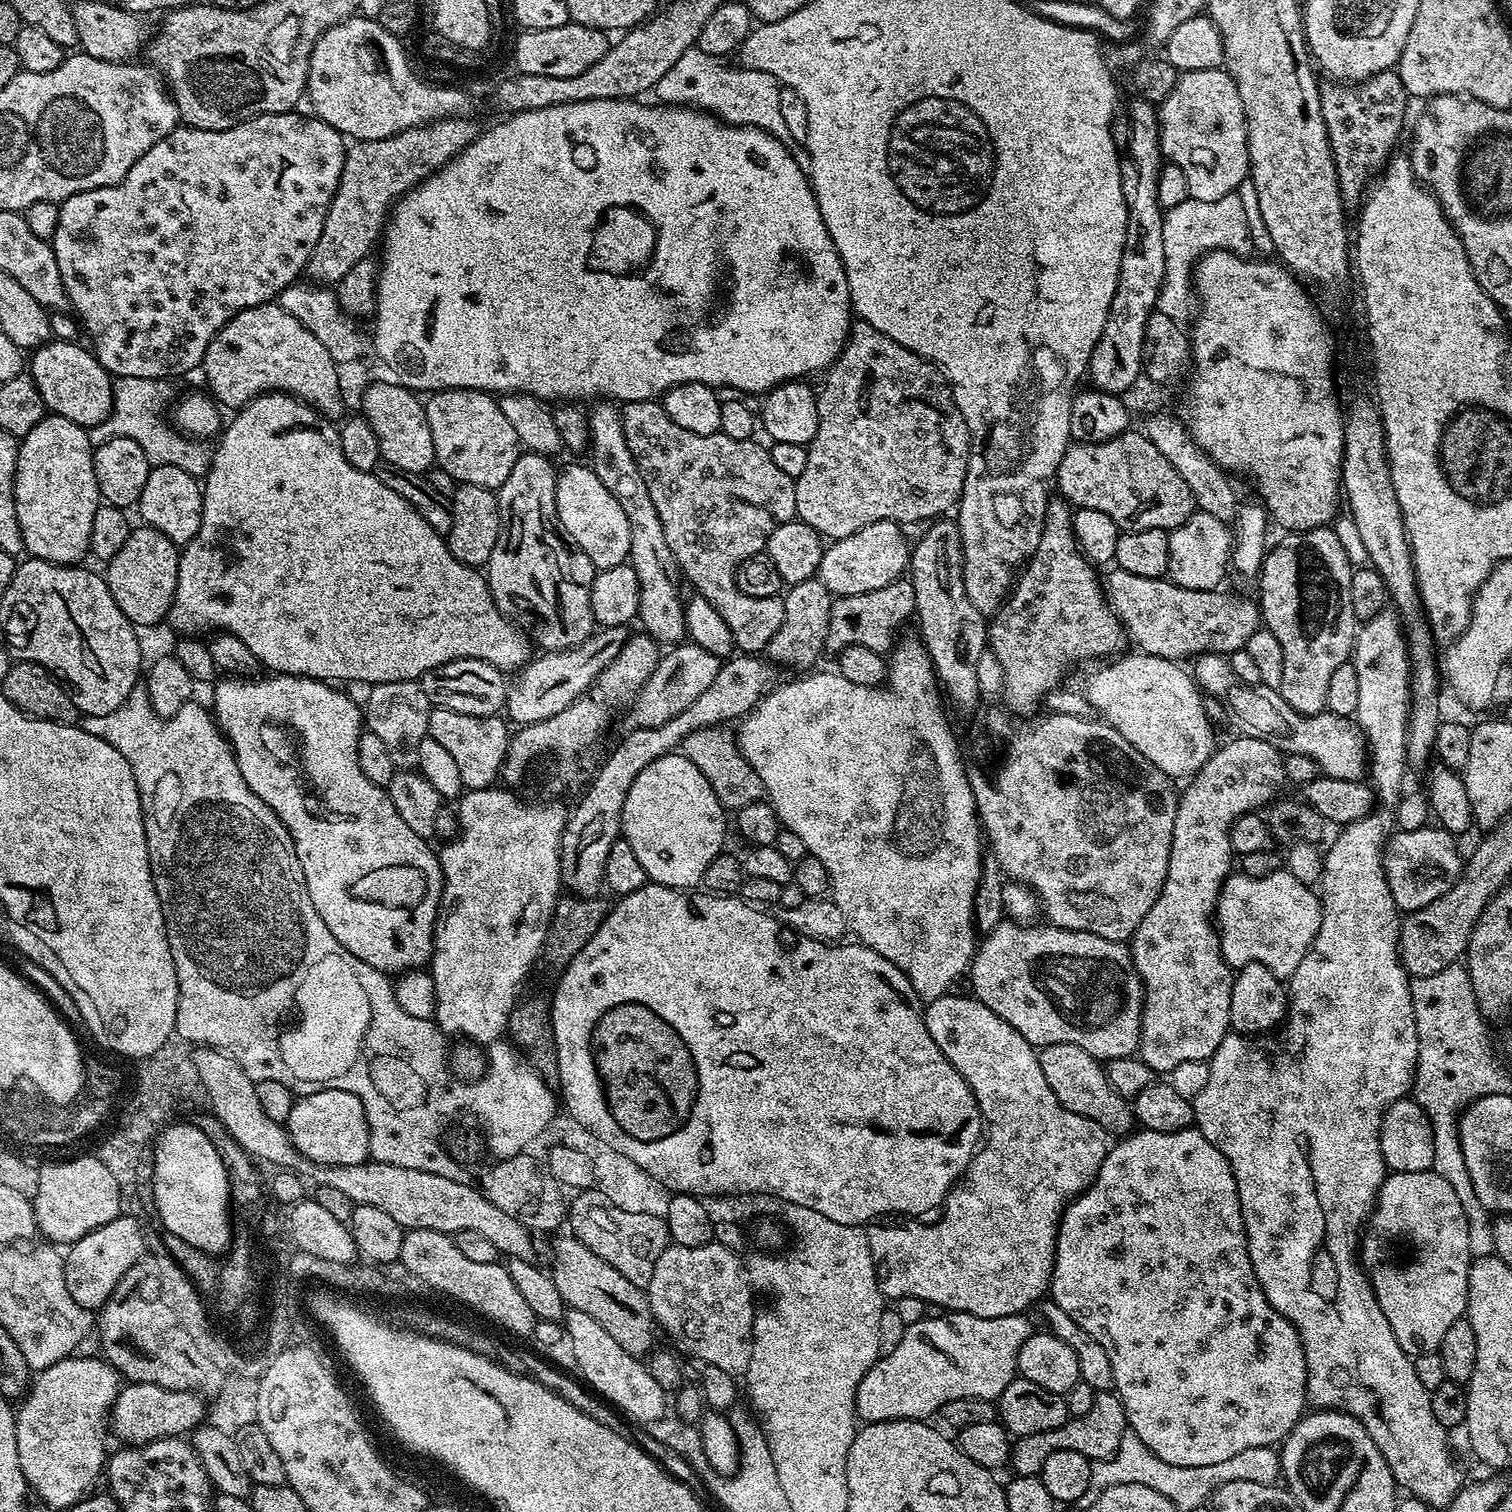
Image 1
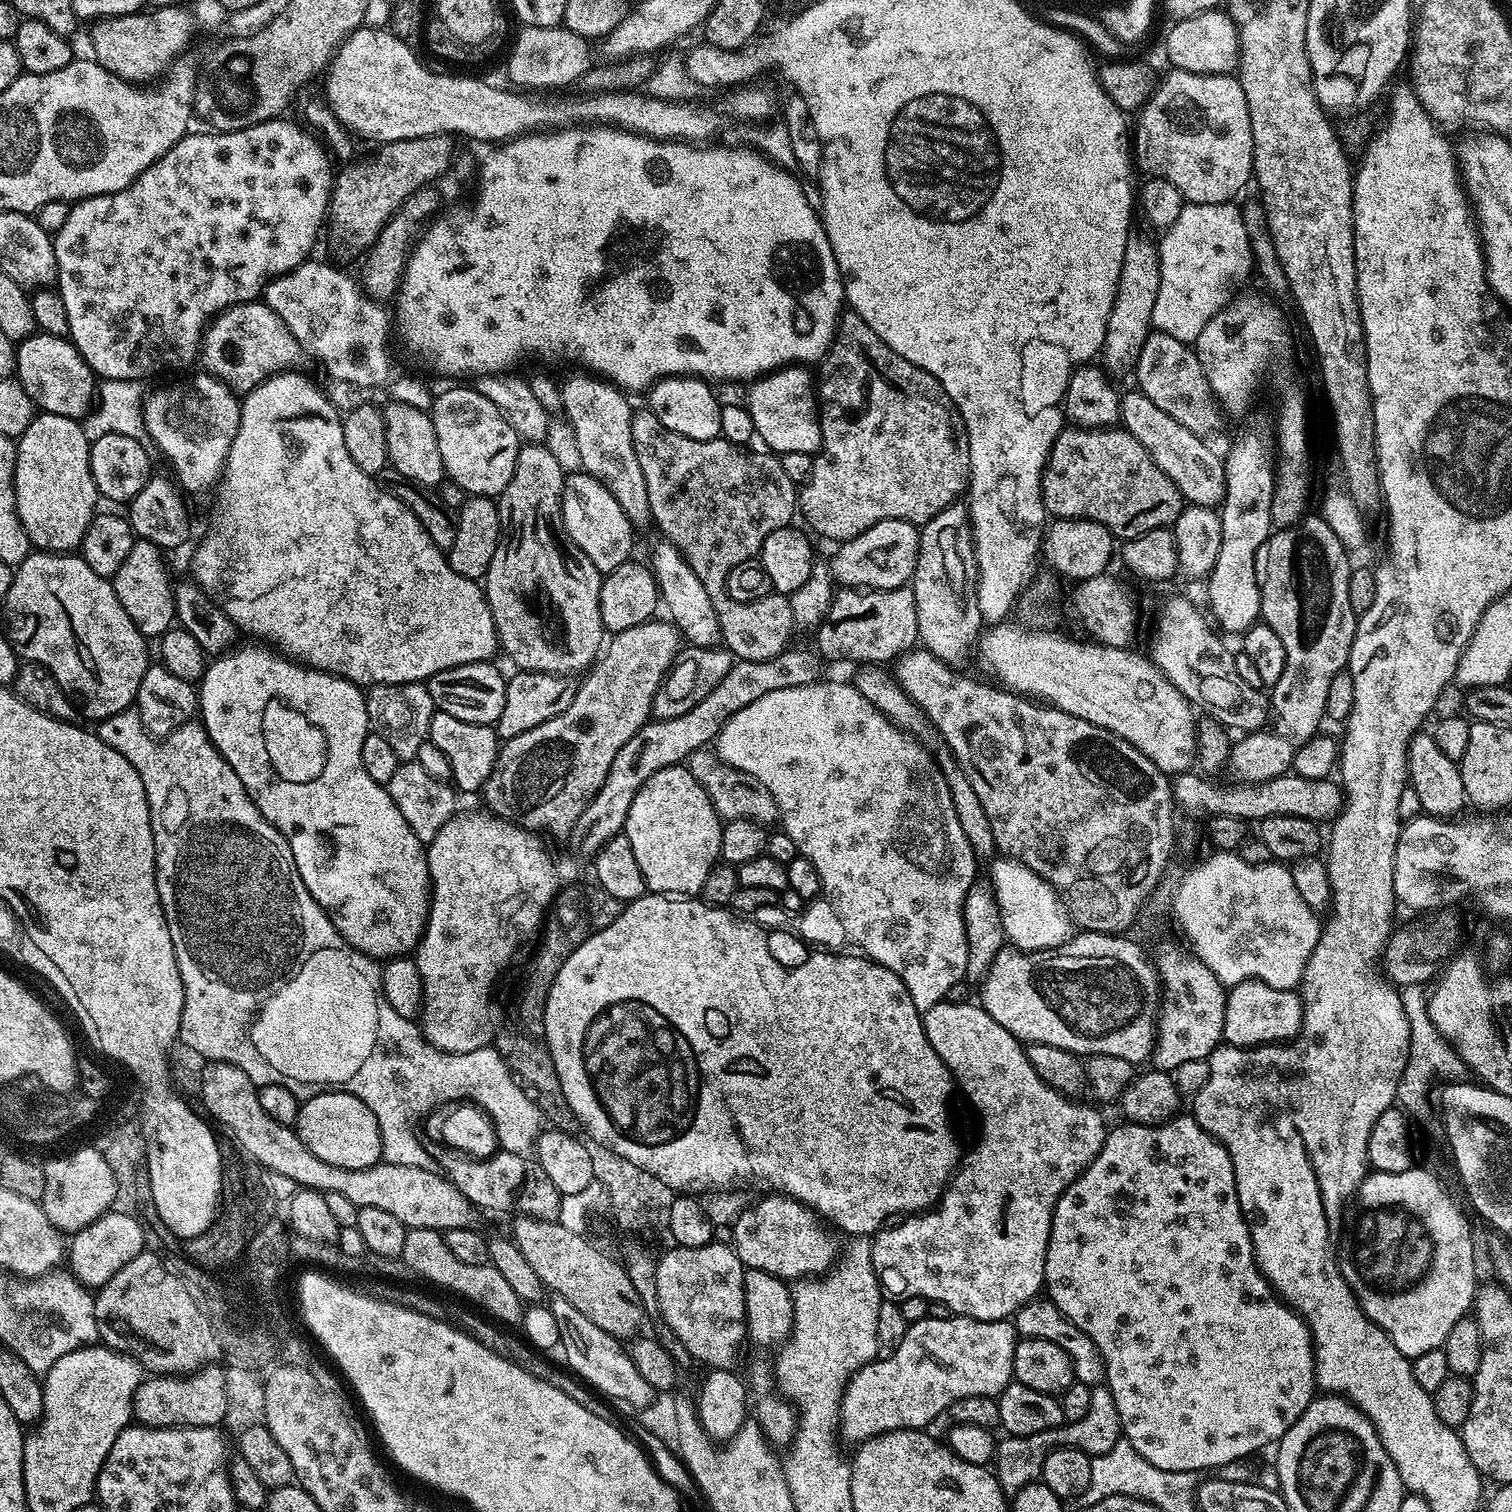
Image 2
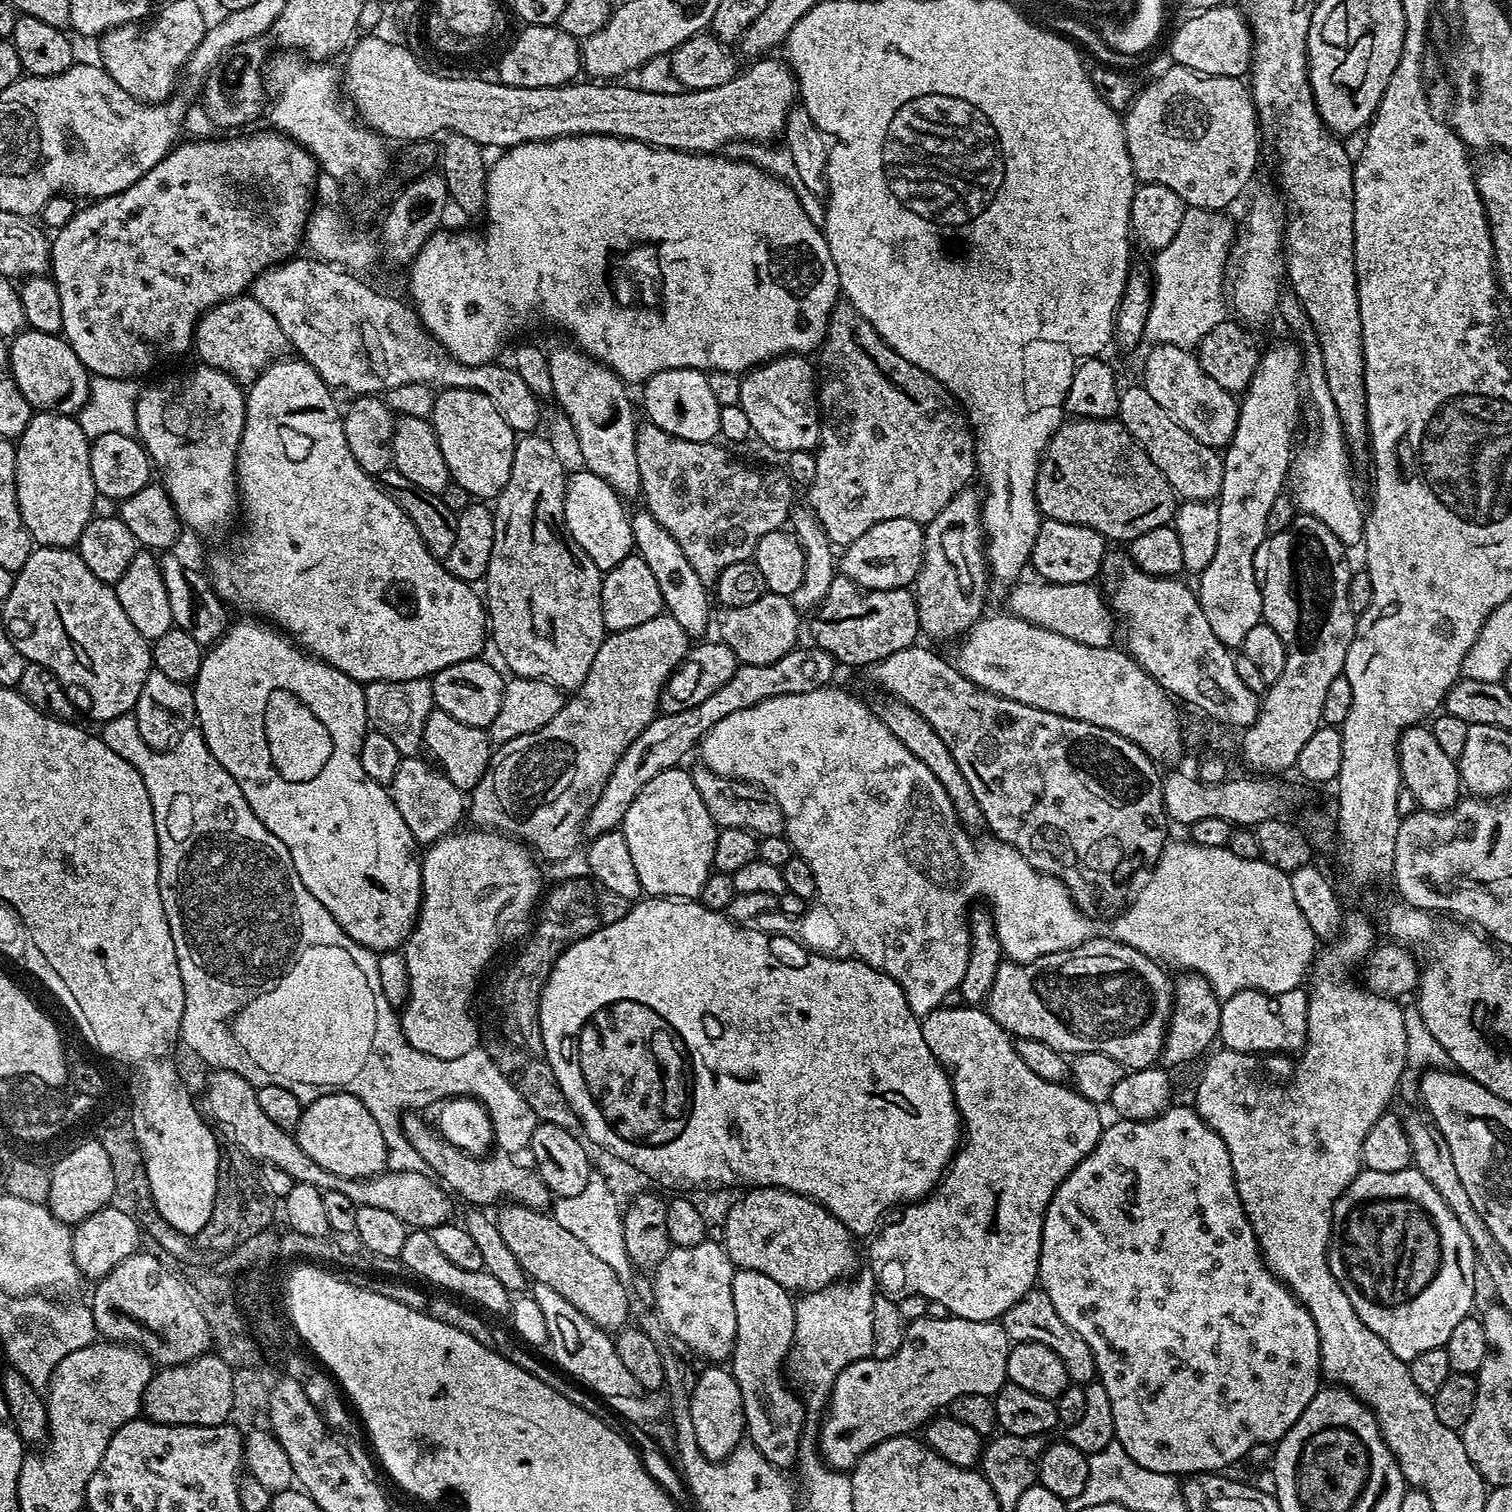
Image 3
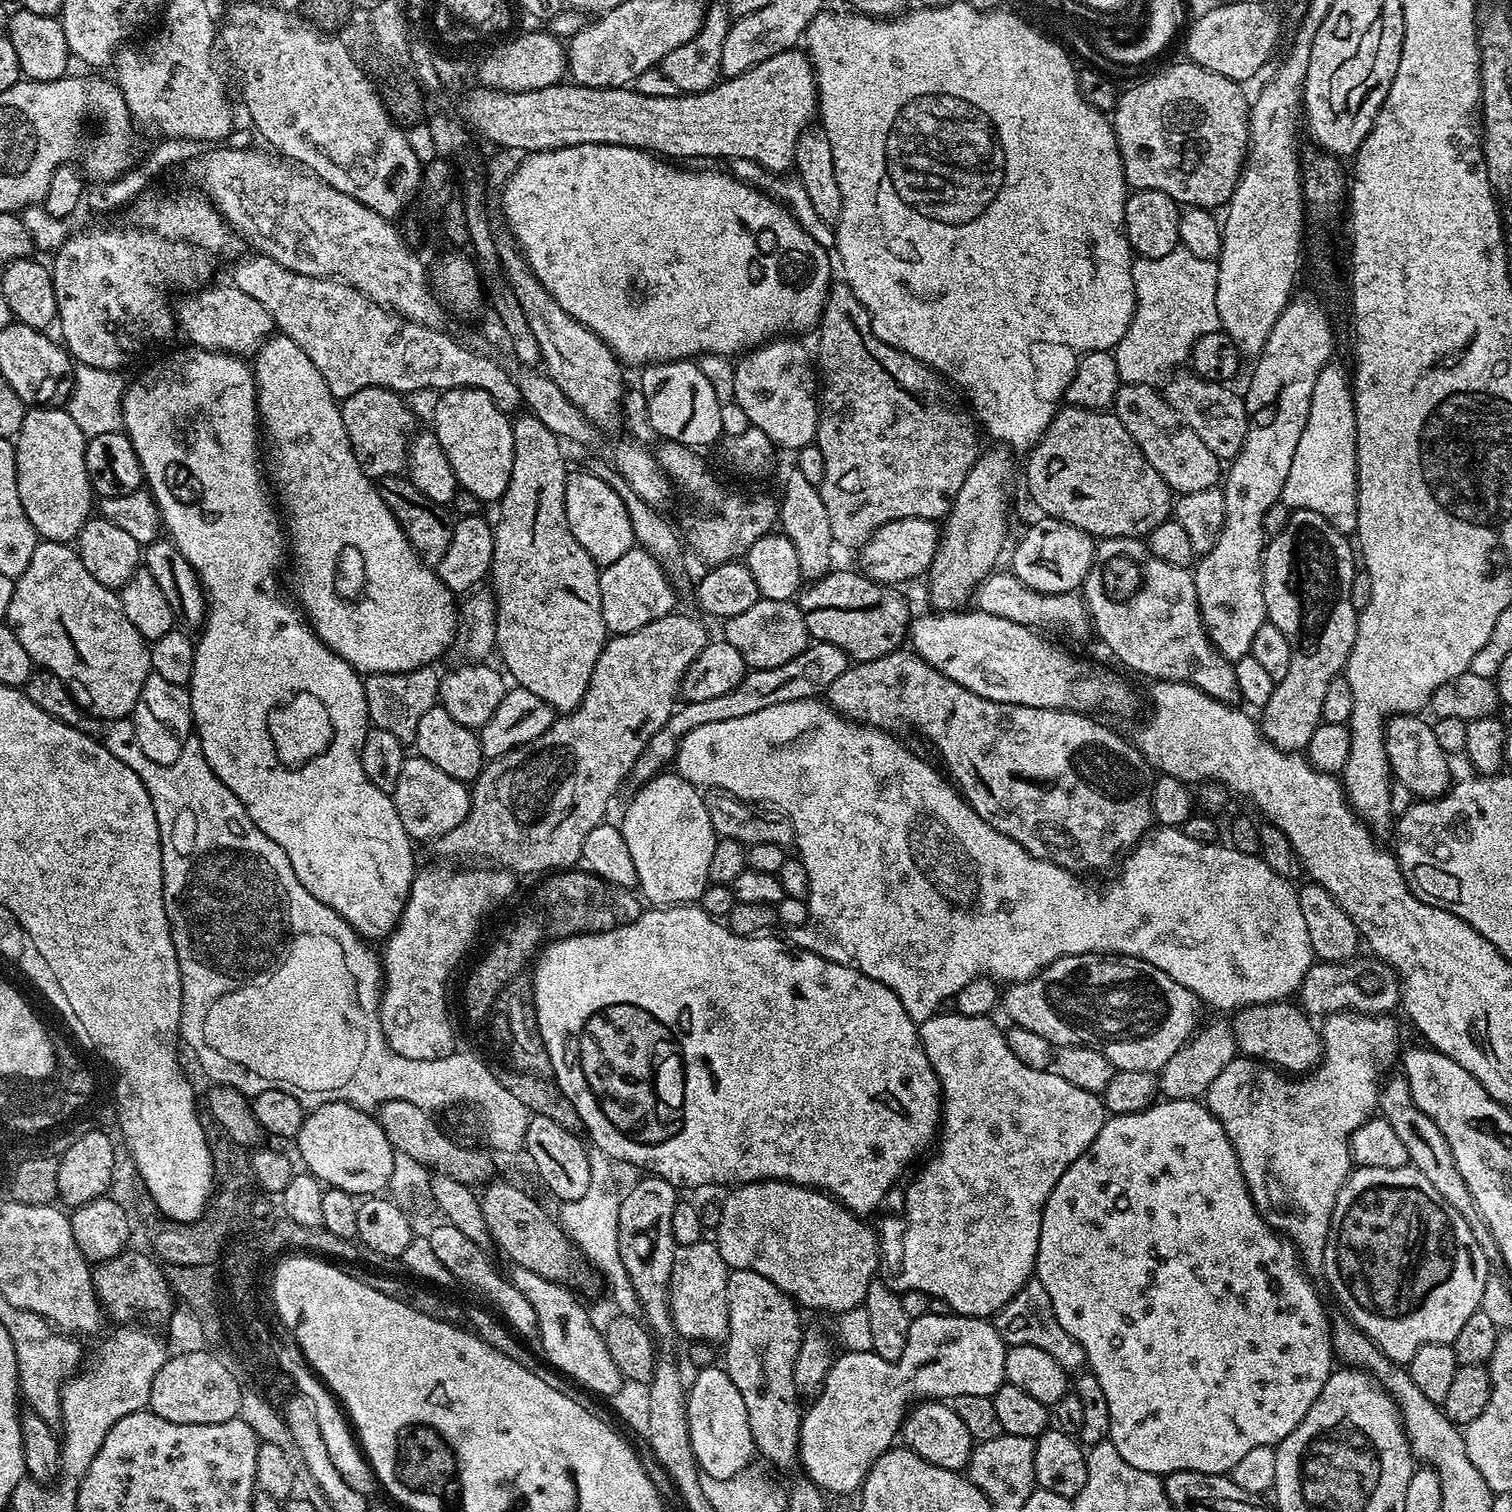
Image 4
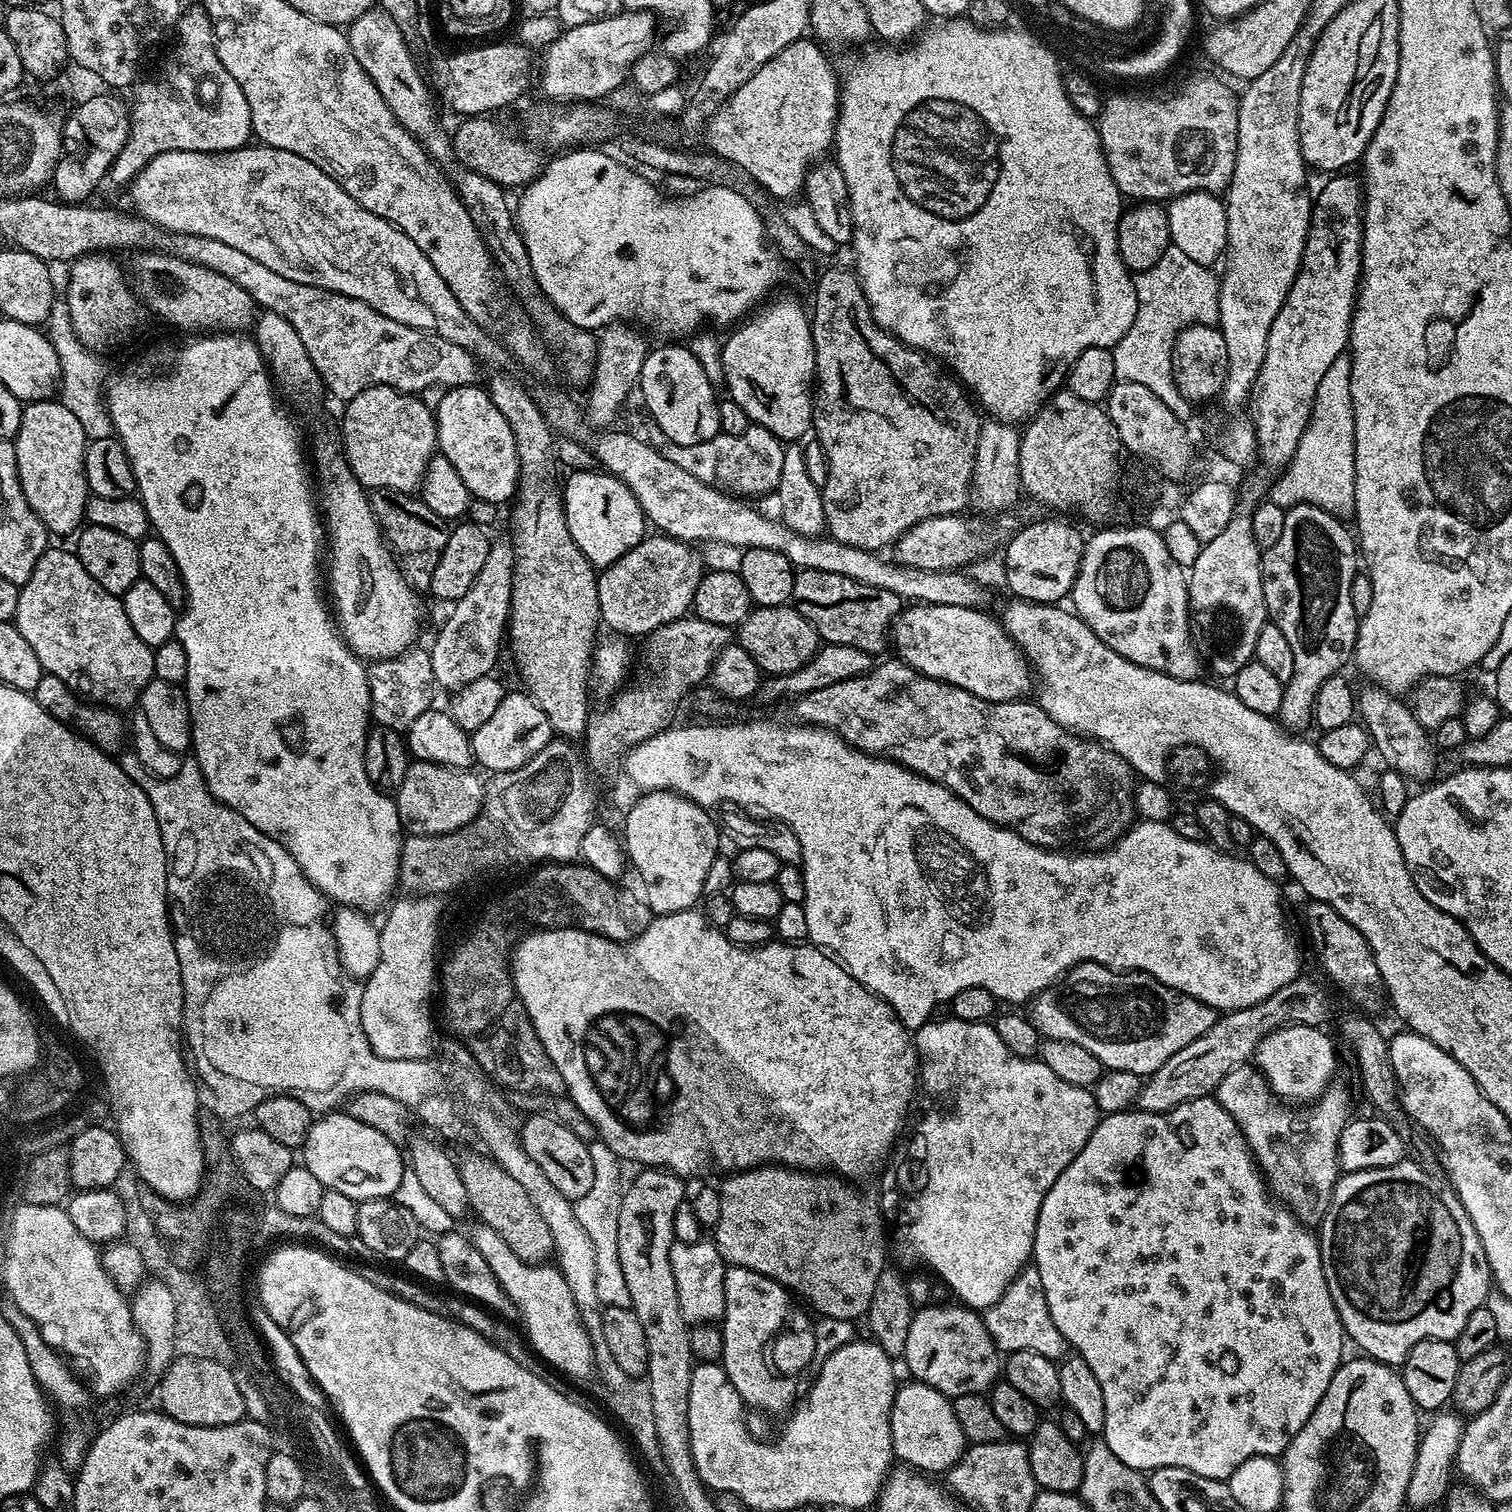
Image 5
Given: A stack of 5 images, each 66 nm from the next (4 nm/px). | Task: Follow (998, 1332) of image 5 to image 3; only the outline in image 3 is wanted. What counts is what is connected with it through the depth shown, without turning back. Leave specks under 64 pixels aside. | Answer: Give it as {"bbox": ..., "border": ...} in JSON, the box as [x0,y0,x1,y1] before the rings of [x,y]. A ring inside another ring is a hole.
{"bbox":[1002,1290,1097,1386],"border":[[[1043,1290],[1027,1292],[1022,1299],[1014,1302],[1014,1306],[1010,1306],[1010,1310],[1004,1312],[1002,1327],[1009,1341],[1018,1344],[1042,1342],[1042,1346],[1050,1346],[1050,1350],[1054,1350],[1054,1354],[1062,1358],[1062,1366],[1066,1366],[1066,1374],[1071,1383],[1087,1386],[1097,1379],[1096,1363],[1090,1346],[1086,1346],[1086,1341],[1078,1334],[1074,1334],[1074,1330],[1070,1330],[1070,1326],[1066,1326],[1062,1318],[1058,1318],[1054,1302],[1050,1302],[1050,1298]]]}

